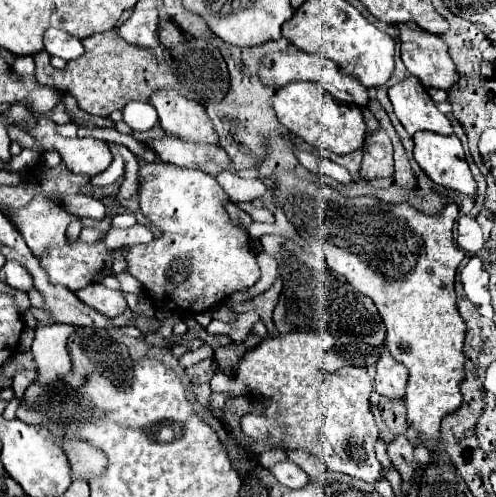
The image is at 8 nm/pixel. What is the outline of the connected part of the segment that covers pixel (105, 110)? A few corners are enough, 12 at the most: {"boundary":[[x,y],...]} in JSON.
{"boundary":[[116,31],[84,39],[64,69],[34,55],[36,81],[108,117],[148,101],[144,53]]}

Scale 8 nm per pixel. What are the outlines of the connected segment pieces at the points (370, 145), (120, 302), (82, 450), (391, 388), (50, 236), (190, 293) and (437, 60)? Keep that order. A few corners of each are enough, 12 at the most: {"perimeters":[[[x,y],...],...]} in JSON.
{"perimeters":[[[380,129],[364,145],[360,179],[392,179],[392,143]],[[100,283],[78,289],[76,297],[106,317],[126,311],[122,291]],[[66,437],[72,477],[90,481],[106,469],[106,455]],[[386,347],[376,367],[376,391],[404,397],[408,369]],[[36,197],[8,217],[36,257],[74,215]],[[140,169],[162,235],[124,247],[156,309],[196,315],[260,279],[212,175]],[[414,23],[398,25],[406,69],[426,87],[452,89],[448,45]]]}

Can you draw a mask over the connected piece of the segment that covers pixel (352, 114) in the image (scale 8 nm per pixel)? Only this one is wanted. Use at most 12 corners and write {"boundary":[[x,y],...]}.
{"boundary":[[284,85],[270,103],[278,121],[317,150],[364,143],[360,107],[320,85]]}

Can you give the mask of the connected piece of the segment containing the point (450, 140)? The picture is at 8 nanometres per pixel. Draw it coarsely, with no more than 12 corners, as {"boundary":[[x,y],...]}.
{"boundary":[[414,133],[414,159],[464,195],[476,183],[456,135]]}

